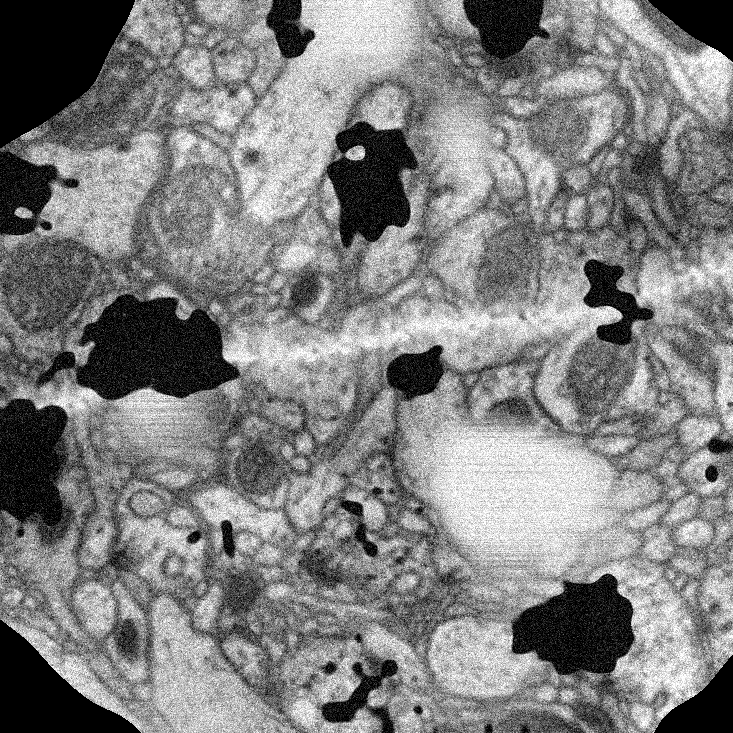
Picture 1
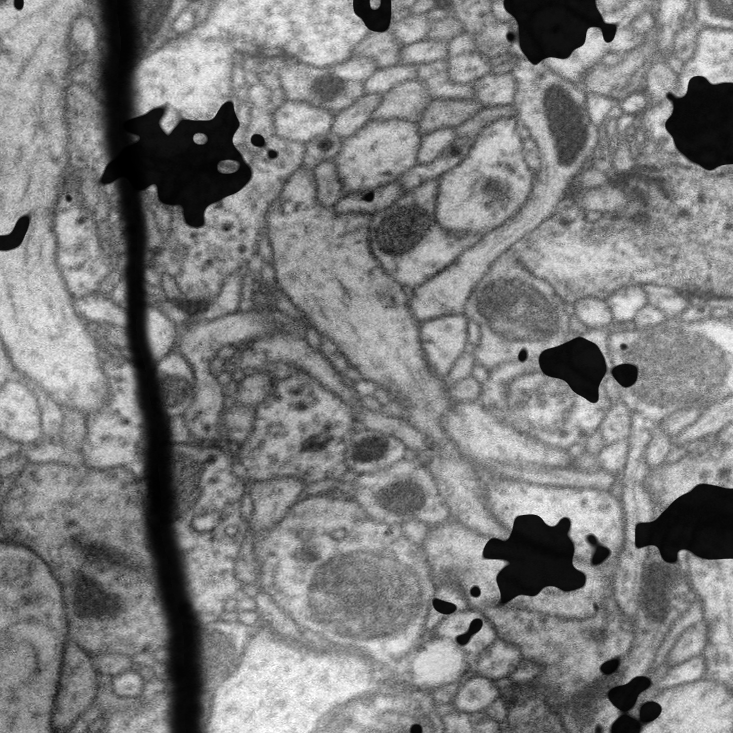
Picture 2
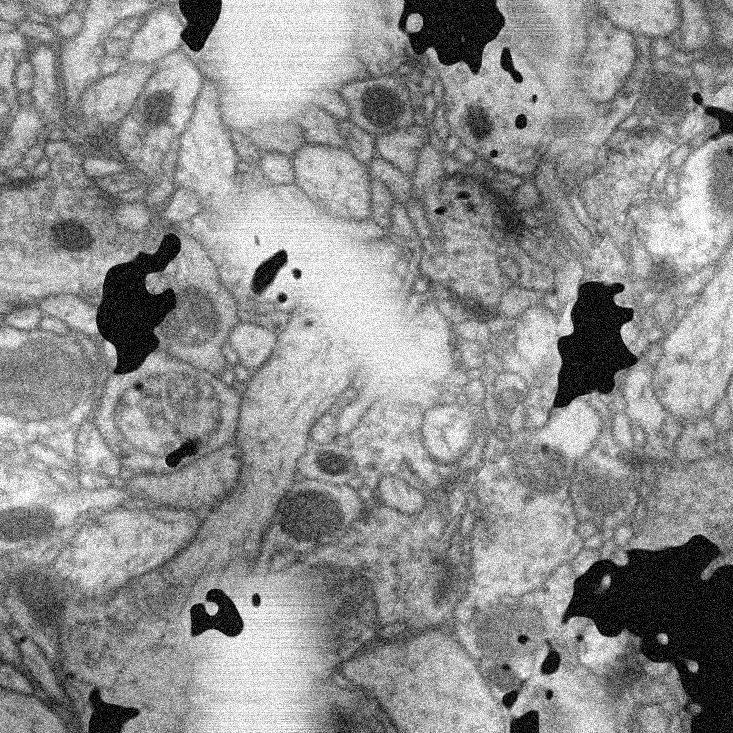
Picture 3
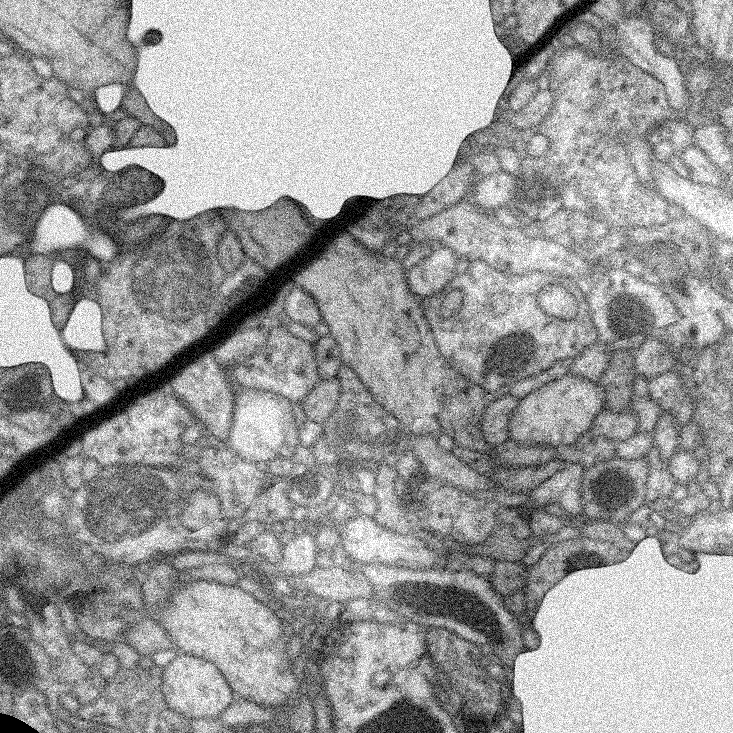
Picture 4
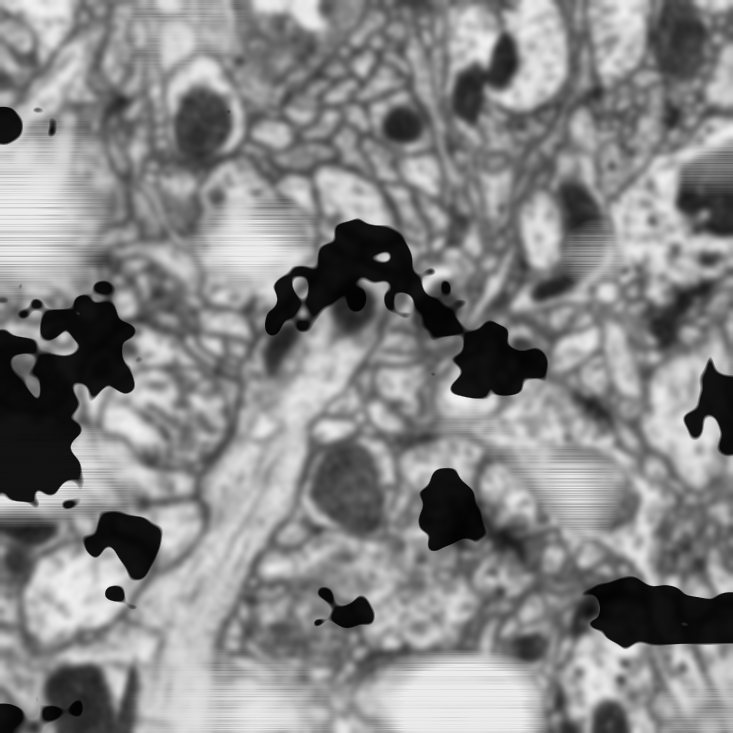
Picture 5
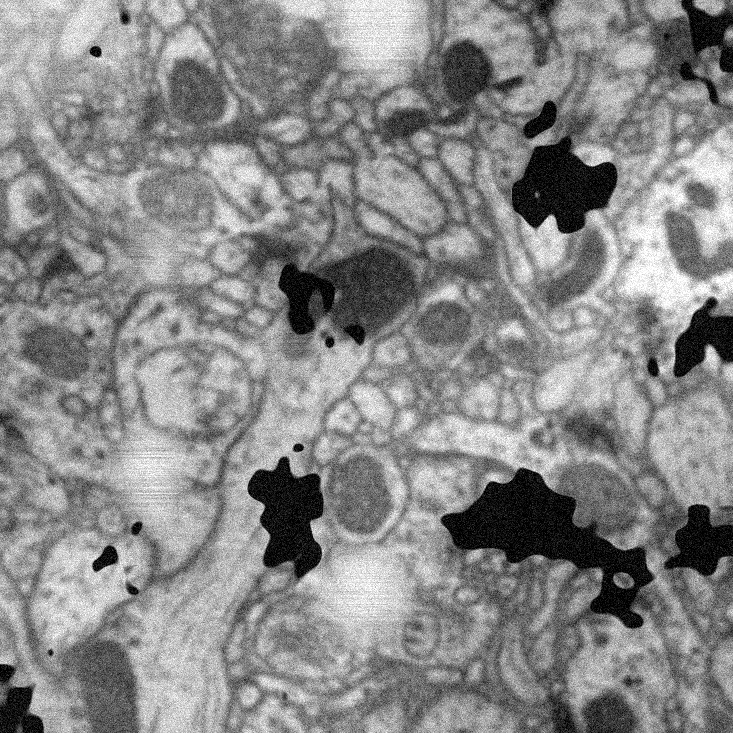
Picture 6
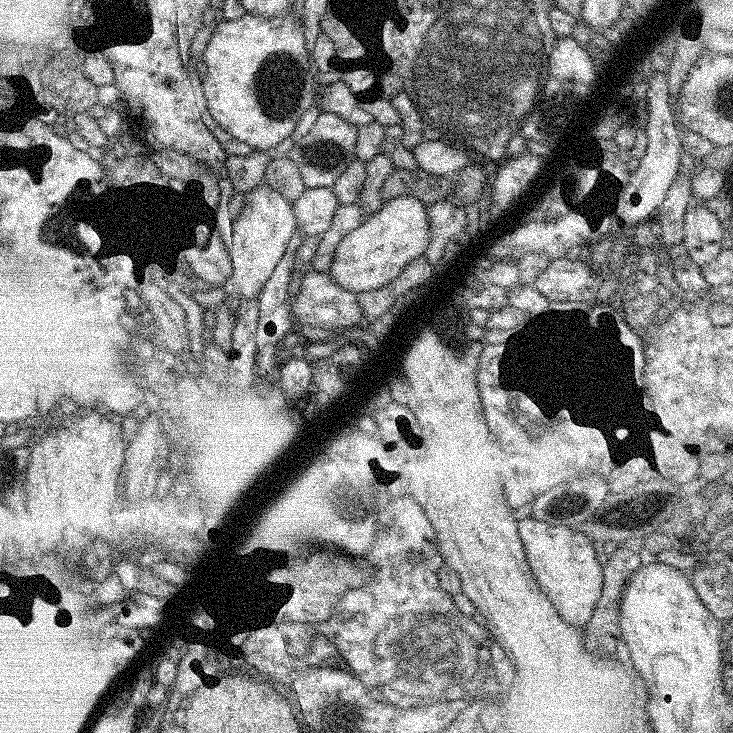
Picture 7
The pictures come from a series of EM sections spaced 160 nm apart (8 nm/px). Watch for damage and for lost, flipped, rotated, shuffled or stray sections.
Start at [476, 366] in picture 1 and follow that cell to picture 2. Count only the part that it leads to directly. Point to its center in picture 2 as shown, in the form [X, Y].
[553, 111]

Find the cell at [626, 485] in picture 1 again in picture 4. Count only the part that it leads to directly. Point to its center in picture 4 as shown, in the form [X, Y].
[616, 428]

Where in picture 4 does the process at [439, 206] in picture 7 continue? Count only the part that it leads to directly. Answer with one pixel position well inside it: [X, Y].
[589, 366]

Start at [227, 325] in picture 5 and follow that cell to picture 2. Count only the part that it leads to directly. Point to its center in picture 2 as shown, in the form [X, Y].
[443, 339]

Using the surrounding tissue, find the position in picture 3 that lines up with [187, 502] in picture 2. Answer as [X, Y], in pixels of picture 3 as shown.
[516, 481]

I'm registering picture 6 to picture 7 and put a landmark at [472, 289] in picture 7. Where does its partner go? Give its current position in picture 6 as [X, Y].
[267, 286]

